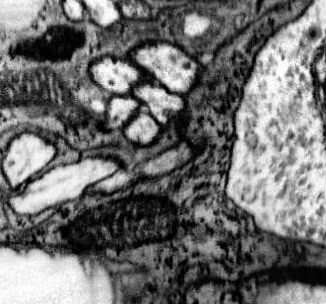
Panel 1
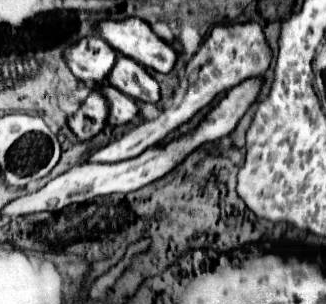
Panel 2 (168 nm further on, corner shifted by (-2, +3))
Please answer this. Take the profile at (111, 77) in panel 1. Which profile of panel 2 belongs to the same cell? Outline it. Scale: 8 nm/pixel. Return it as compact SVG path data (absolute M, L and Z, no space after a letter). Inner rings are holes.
M87 36L67 48L67 66L83 82L105 82L115 64L115 50L99 36Z

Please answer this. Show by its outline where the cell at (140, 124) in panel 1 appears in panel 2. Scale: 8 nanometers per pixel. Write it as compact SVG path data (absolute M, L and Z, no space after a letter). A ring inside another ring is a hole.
M95 84L93 90L99 92L107 100L107 104L109 104L107 122L111 126L123 126L123 124L131 122L137 116L137 112L139 112L137 104L129 96L121 94L117 88L107 86L107 84Z

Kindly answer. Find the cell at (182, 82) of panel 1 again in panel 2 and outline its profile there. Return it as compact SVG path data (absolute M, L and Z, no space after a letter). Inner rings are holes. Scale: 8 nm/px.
M139 18L101 20L99 36L107 40L111 48L133 58L141 66L149 66L157 72L171 72L175 66L175 50Z

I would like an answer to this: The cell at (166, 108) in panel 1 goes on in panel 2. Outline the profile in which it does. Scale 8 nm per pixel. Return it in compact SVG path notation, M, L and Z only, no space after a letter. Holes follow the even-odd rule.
M117 54L115 68L111 68L109 84L121 90L123 94L143 102L153 104L159 100L159 84L145 72L141 64L123 54Z

